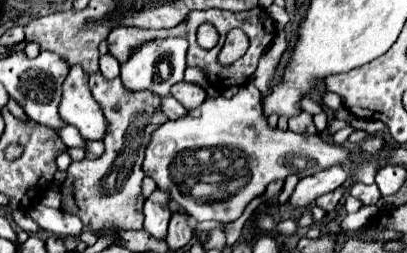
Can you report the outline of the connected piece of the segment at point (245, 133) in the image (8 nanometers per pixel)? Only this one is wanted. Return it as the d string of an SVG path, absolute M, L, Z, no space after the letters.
M252 82L240 86L238 94L232 98L224 98L222 94L216 98L206 98L206 102L190 110L188 116L162 124L154 132L144 160L146 176L154 178L158 188L170 190L172 200L176 200L196 222L214 220L222 224L238 220L246 206L256 196L264 194L270 182L286 180L290 174L298 178L312 176L330 166L346 166L350 170L350 178L365 185L374 184L374 176L378 172L378 160L364 162L362 158L352 156L352 152L348 152L346 148L324 142L318 134L296 134L292 130L270 128L260 106L260 92Z

